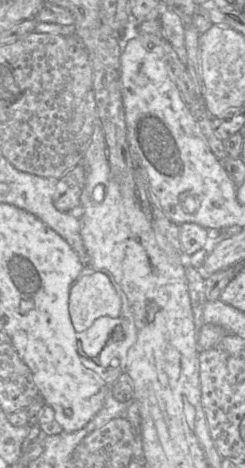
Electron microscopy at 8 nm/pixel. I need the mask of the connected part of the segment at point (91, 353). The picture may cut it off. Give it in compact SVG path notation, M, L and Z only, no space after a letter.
M102 316L83 332L76 332L76 337L82 343L86 355L90 358L100 354L108 342L110 333L116 326L121 325L122 319L118 317Z

